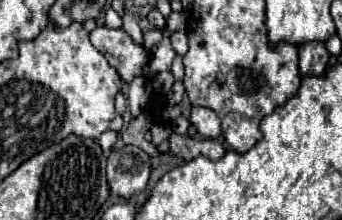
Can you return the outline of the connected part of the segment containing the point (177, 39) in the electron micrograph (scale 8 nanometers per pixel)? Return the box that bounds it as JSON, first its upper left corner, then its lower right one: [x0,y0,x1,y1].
[169,31,187,55]

